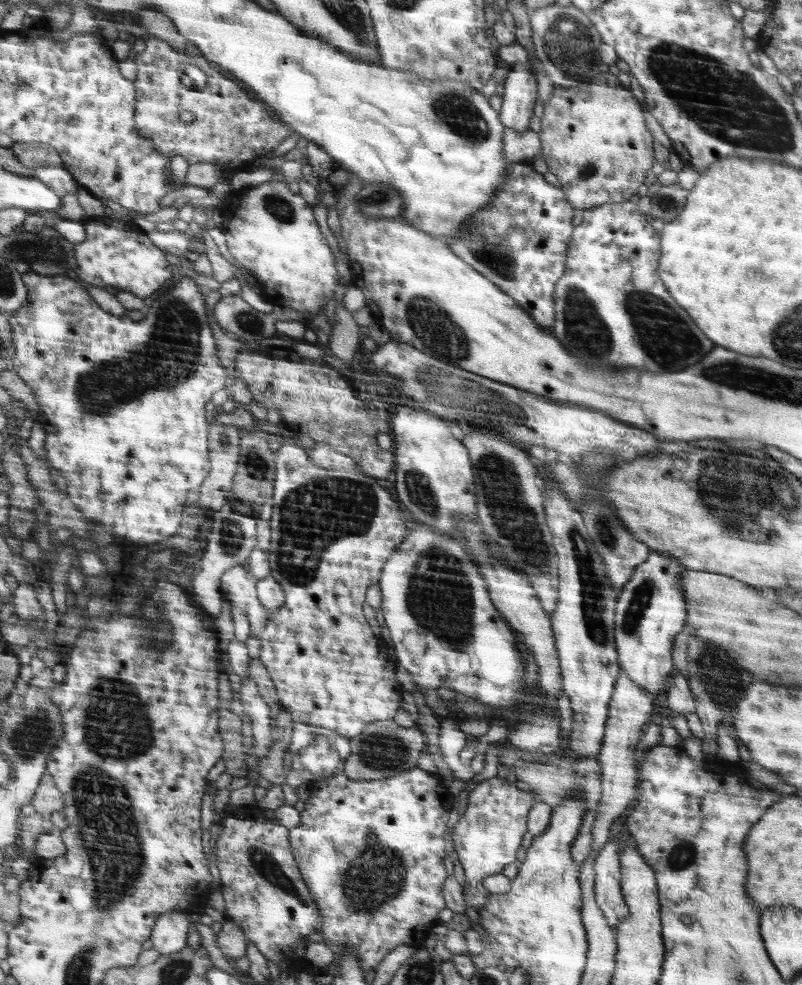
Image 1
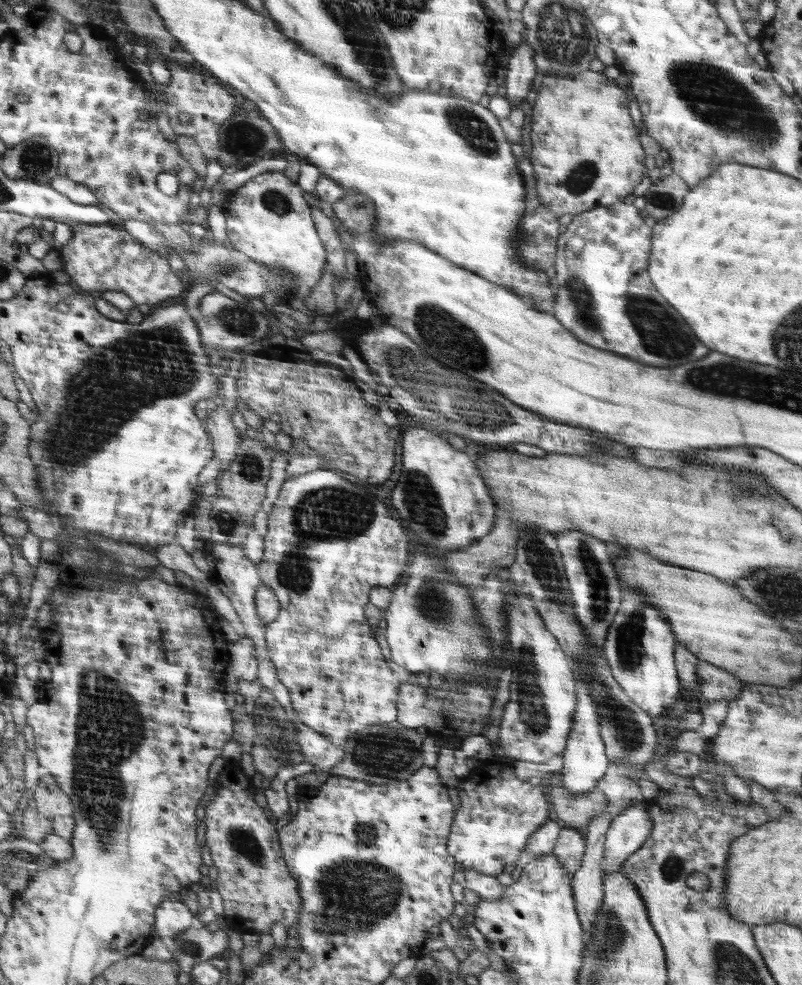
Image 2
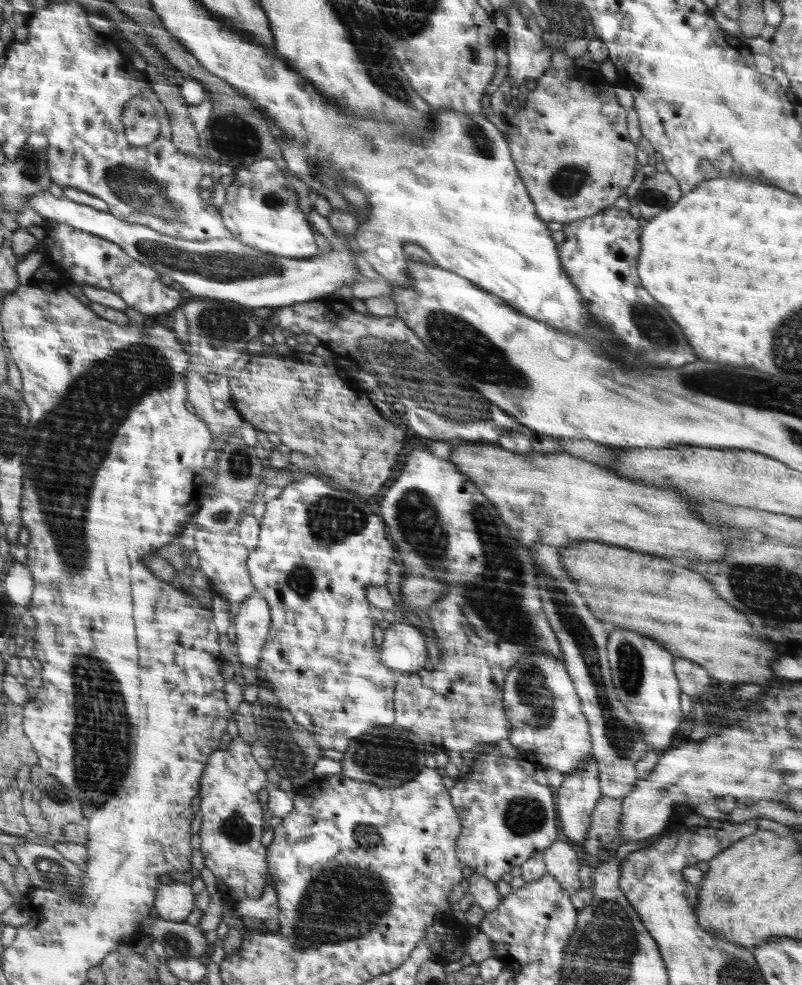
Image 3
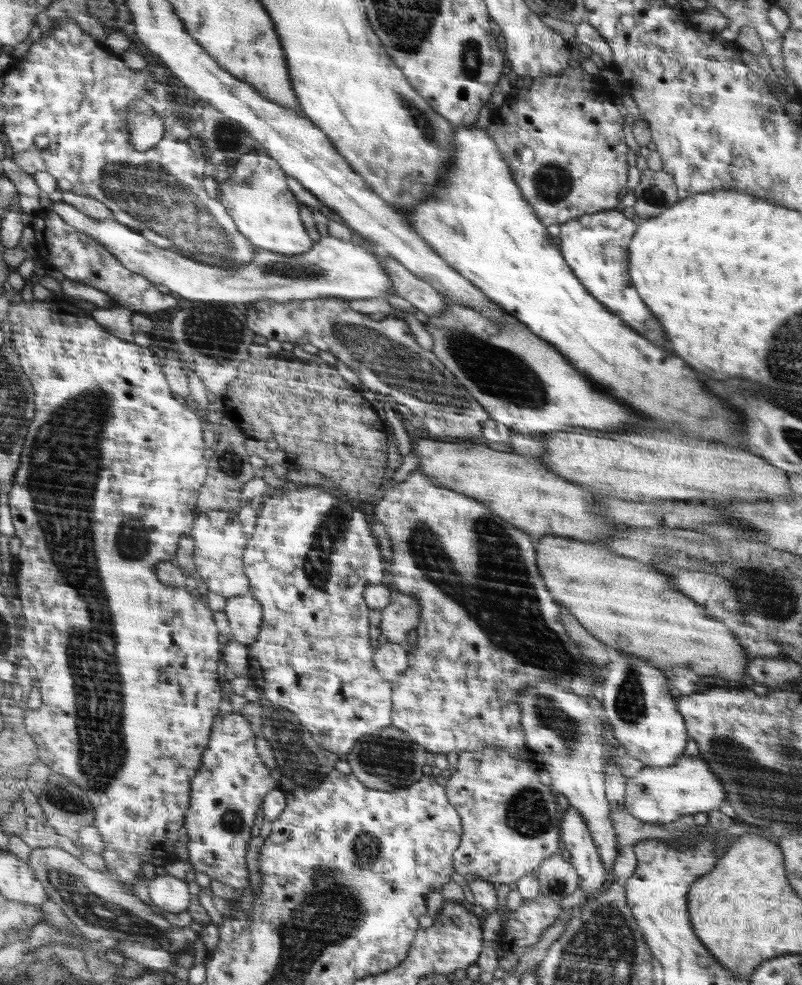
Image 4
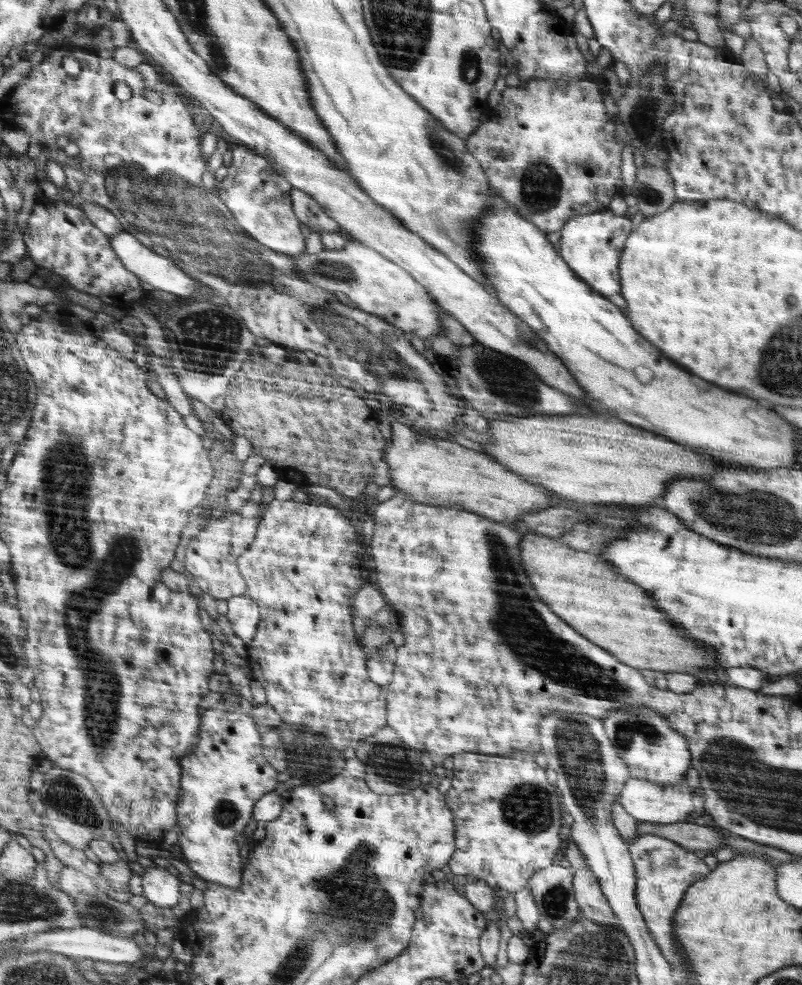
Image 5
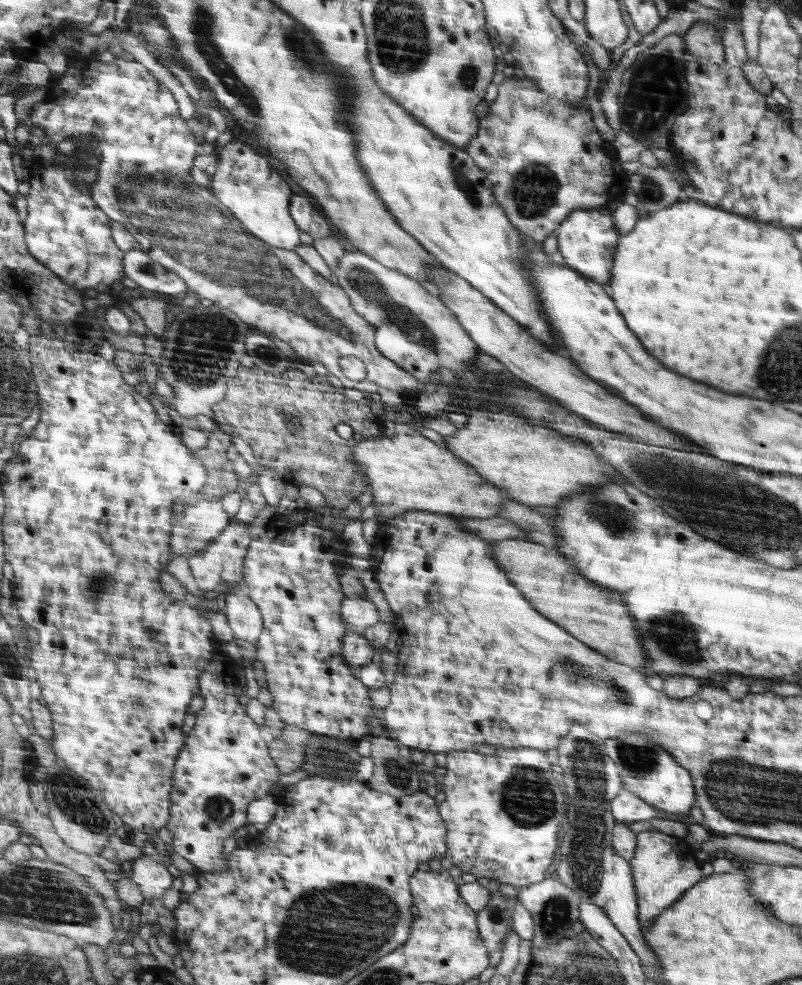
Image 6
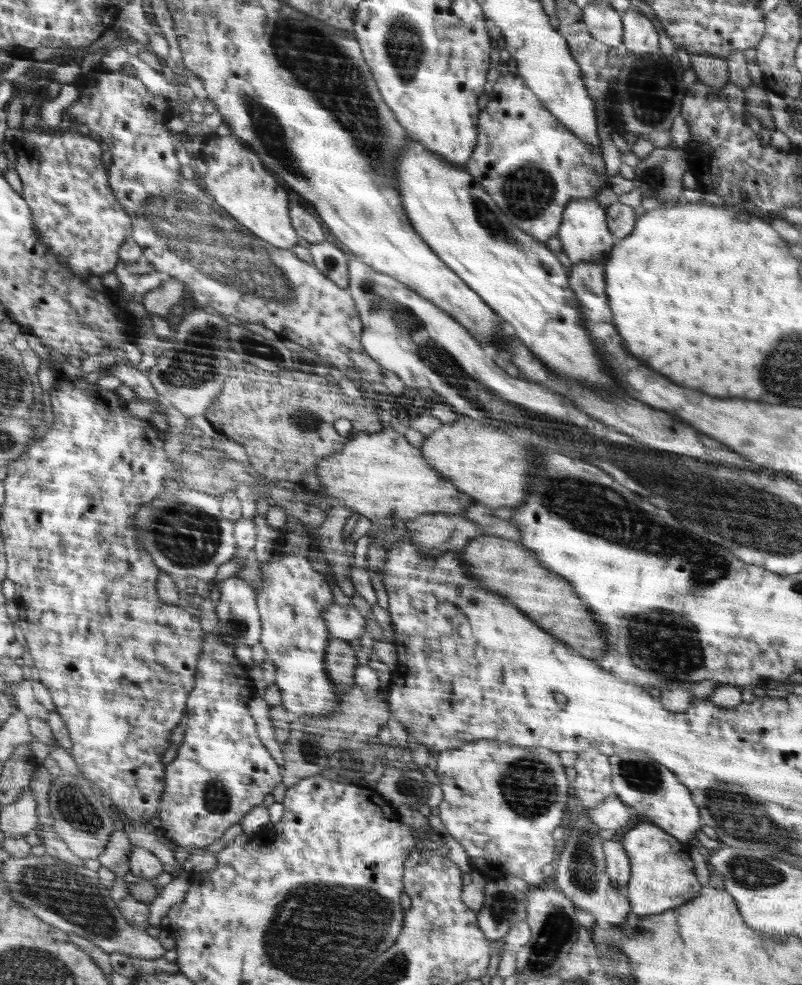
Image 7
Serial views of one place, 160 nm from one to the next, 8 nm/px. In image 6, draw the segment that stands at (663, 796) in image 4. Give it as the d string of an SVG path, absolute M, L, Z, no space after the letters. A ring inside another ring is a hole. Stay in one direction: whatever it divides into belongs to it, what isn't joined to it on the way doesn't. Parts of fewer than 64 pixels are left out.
M623 788L618 796L612 800L610 810L615 824L633 823L639 820L650 820L650 818L664 818L661 810L648 805L642 799L638 799L638 796L626 791L626 788Z

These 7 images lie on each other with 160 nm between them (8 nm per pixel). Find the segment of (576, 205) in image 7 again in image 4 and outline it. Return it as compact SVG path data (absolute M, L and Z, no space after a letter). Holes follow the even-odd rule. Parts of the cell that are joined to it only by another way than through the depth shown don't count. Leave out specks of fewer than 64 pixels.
M610 209L594 214L582 215L560 225L560 248L566 264L573 269L583 285L612 314L618 315L626 325L642 334L654 344L666 344L660 324L642 304L642 299L629 280L629 244L637 225L622 214L622 210Z

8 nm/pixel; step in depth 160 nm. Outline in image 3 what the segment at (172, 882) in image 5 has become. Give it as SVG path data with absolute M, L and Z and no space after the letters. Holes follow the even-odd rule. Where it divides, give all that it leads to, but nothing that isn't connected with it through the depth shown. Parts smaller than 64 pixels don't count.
M174 881L172 884L162 884L157 889L157 903L154 904L156 914L167 921L186 921L194 912L198 912L198 892L194 892L194 884Z

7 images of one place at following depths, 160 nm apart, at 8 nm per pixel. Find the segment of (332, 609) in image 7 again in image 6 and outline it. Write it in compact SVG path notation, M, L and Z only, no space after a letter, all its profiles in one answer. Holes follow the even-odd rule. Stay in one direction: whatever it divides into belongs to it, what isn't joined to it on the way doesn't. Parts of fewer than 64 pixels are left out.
M360 596L346 597L341 602L341 616L352 631L363 634L368 626L379 621L378 609L368 598Z

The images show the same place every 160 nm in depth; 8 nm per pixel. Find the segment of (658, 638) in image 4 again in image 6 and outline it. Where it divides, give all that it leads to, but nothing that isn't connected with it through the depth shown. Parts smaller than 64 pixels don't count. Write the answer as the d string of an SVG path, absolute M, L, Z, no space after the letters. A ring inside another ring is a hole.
M526 538L506 539L494 542L493 559L518 590L526 592L526 600L530 600L542 616L550 616L554 624L562 624L566 632L574 632L578 640L619 664L638 670L646 668L648 660L640 648L636 628L622 600L582 578L581 572L576 572L575 566L556 548Z

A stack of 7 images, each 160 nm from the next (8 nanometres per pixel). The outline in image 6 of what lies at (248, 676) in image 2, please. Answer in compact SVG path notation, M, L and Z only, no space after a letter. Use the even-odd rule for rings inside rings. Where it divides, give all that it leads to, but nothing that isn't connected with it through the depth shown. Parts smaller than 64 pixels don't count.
M244 588L232 589L225 595L225 615L235 638L255 643L263 631L264 618Z

